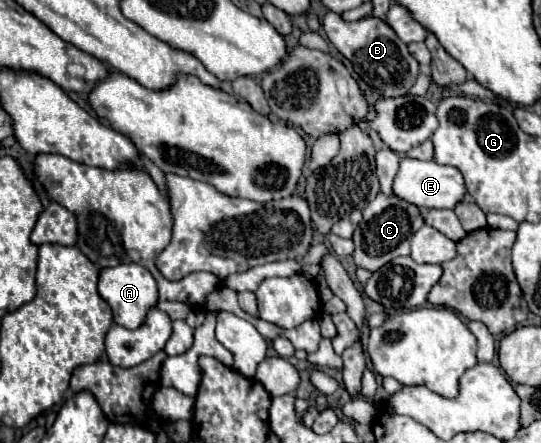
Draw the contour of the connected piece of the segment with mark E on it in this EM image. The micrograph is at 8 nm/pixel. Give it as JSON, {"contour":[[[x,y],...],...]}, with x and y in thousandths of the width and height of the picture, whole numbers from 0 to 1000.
{"contour":[[[743,354],[739,381],[725,413],[725,431],[732,445],[784,472],[839,472],[839,463],[854,454],[861,422],[858,422],[858,400],[843,377],[810,372],[806,363],[776,363],[776,359]]]}

